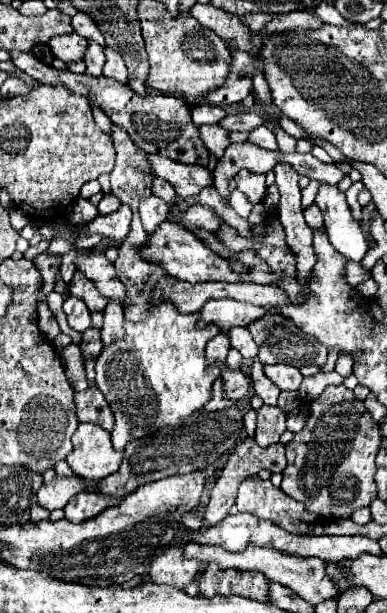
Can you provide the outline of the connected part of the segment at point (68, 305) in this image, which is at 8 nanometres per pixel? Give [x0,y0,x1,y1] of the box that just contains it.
[63,295,91,333]

